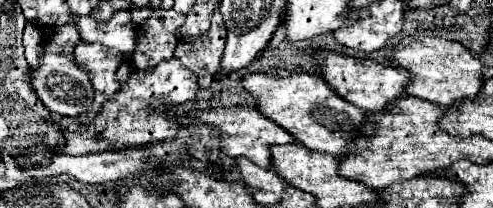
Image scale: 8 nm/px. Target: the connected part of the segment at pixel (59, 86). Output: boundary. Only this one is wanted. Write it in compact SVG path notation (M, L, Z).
M73 21L65 23L45 43L45 51L43 51L43 55L39 55L39 67L29 71L29 81L31 81L37 97L41 99L41 103L49 111L65 115L65 117L79 117L93 103L93 85L91 85L91 79L87 77L85 71L81 71L75 65L75 57L71 55L75 43L79 43L79 41L81 41L81 37L79 37L77 25Z

